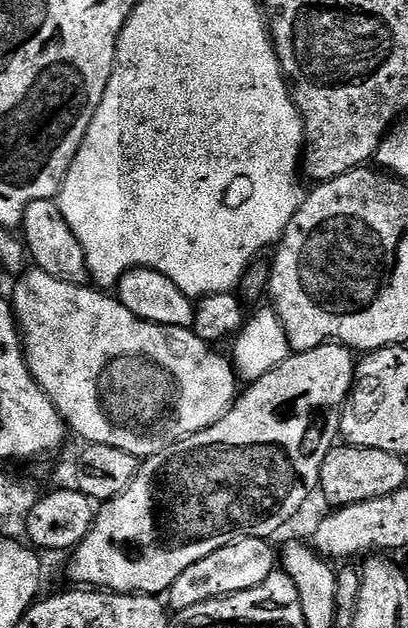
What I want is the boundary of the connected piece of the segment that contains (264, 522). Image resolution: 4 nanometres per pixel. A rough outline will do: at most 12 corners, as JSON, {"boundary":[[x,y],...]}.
{"boundary":[[285,357],[139,463],[69,583],[163,595],[319,483],[357,359]]}

